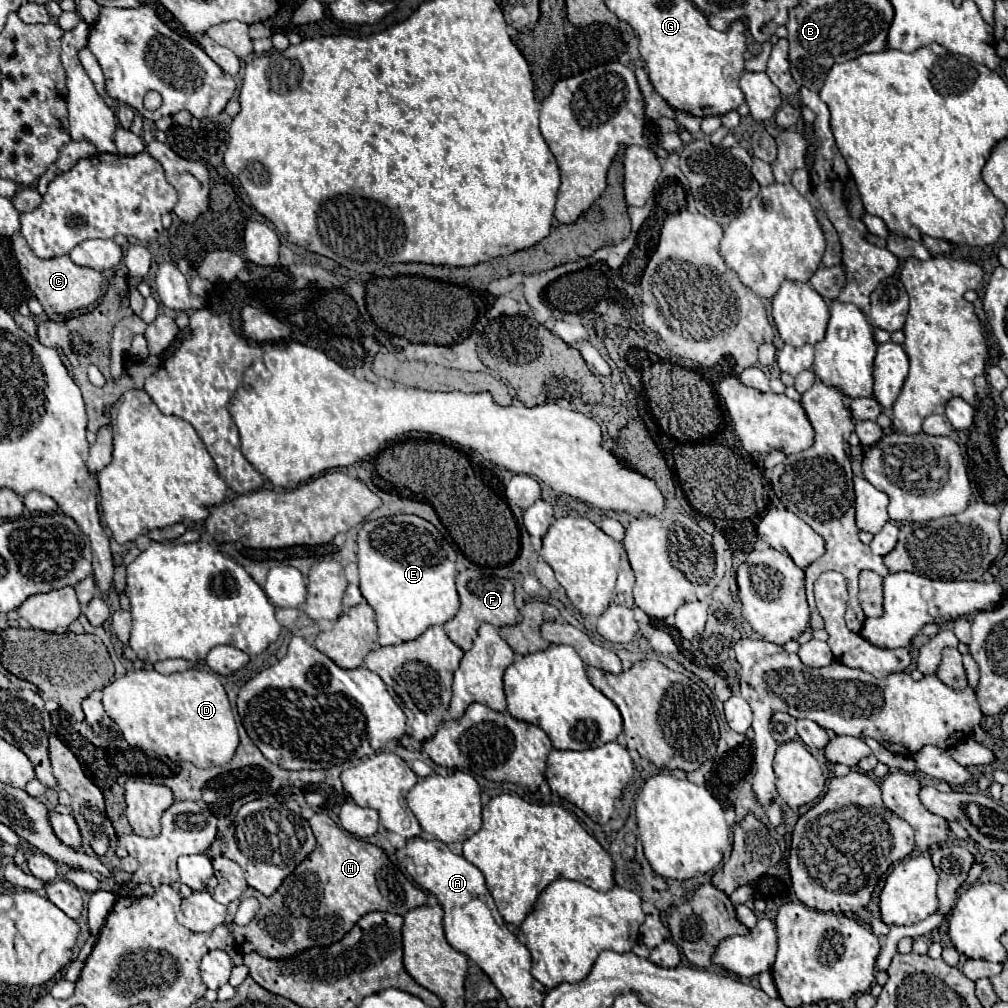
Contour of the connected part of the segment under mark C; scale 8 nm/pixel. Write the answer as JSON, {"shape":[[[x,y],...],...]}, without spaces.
{"shape":[[[21,235],[14,237],[12,248],[24,281],[28,283],[28,287],[32,289],[32,293],[36,295],[36,299],[40,301],[48,317],[52,317],[52,315],[66,316],[76,309],[86,309],[102,297],[104,277],[98,271],[94,271],[90,267],[74,265],[68,255],[62,255],[56,259],[40,259],[32,253],[26,239]]]}

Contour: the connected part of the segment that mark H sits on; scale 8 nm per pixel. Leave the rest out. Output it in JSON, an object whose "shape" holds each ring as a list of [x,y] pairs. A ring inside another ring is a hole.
{"shape":[[[326,813],[314,815],[308,823],[318,839],[320,853],[310,853],[270,897],[264,897],[256,889],[248,887],[244,895],[256,897],[260,901],[260,911],[246,927],[232,925],[232,915],[238,909],[238,899],[228,905],[226,923],[230,925],[236,945],[242,953],[256,951],[262,957],[286,959],[298,955],[308,947],[326,947],[338,943],[346,933],[350,933],[360,917],[370,911],[390,911],[404,915],[404,909],[394,905],[388,897],[378,897],[380,889],[376,871],[398,869],[378,845],[366,843],[346,833],[346,829],[340,829]]]}

